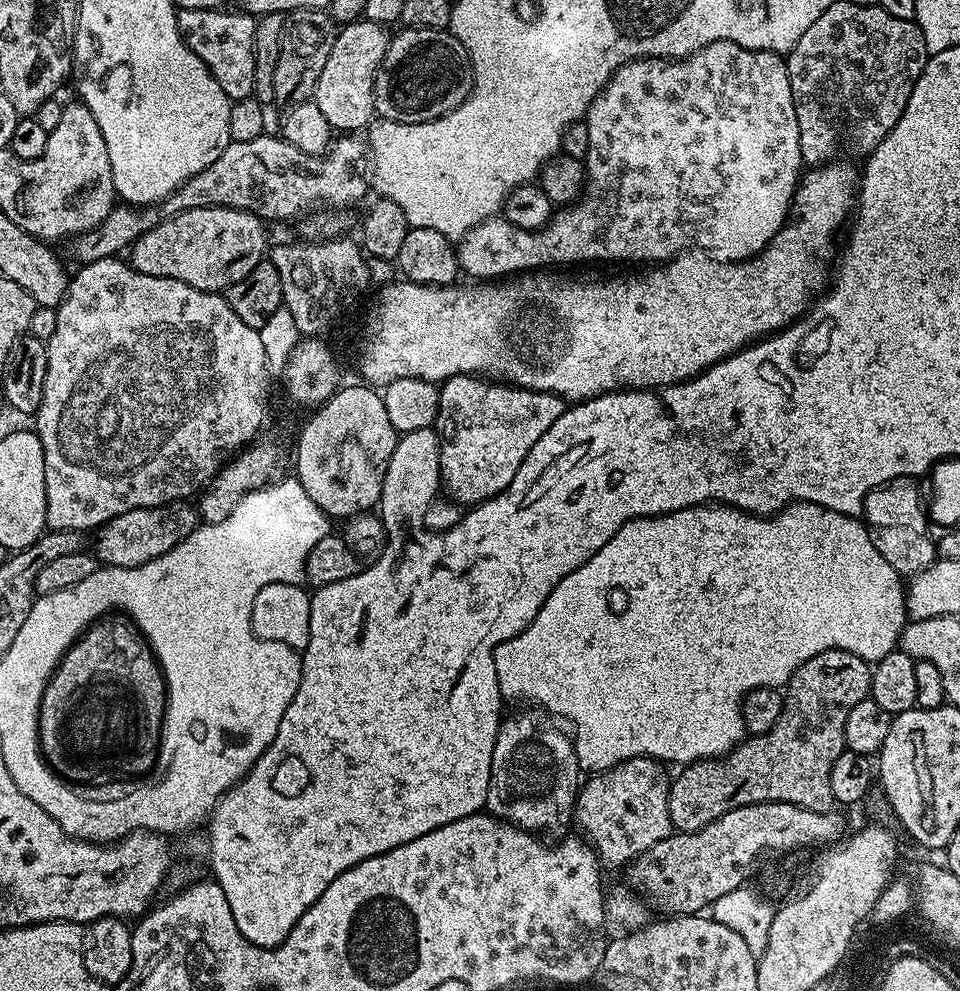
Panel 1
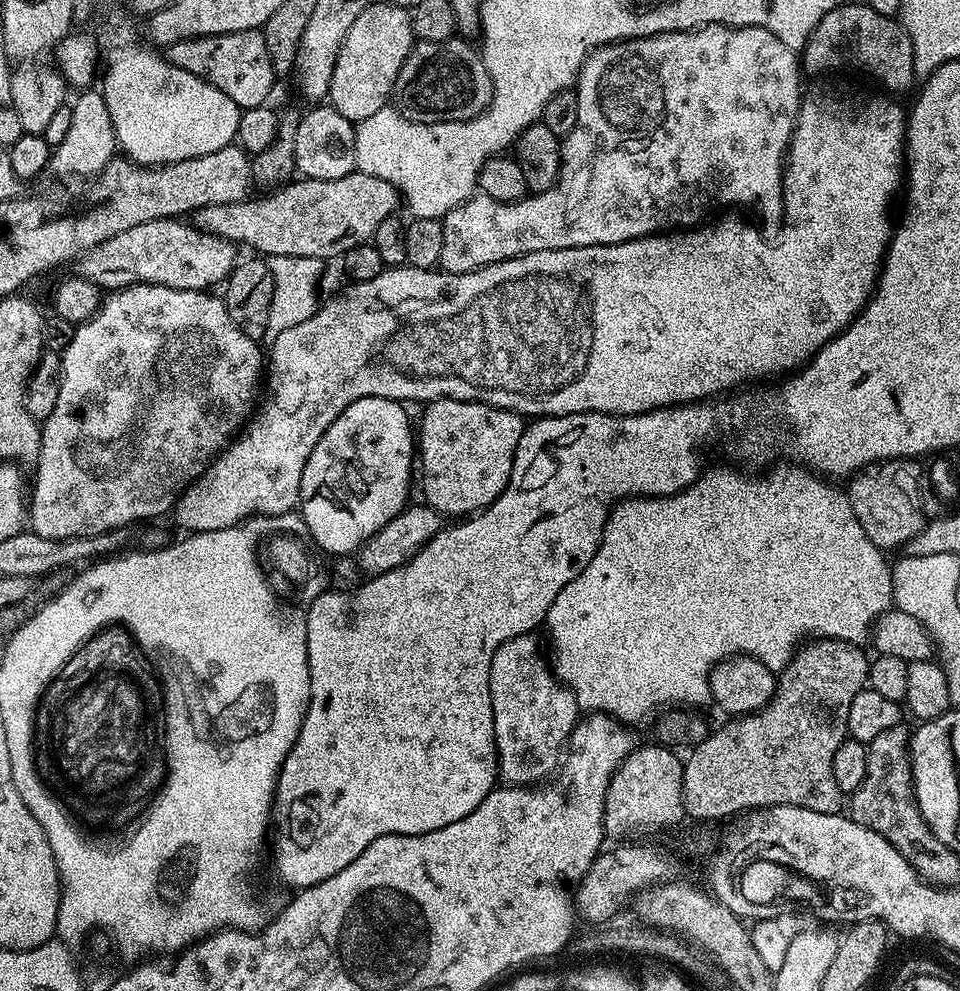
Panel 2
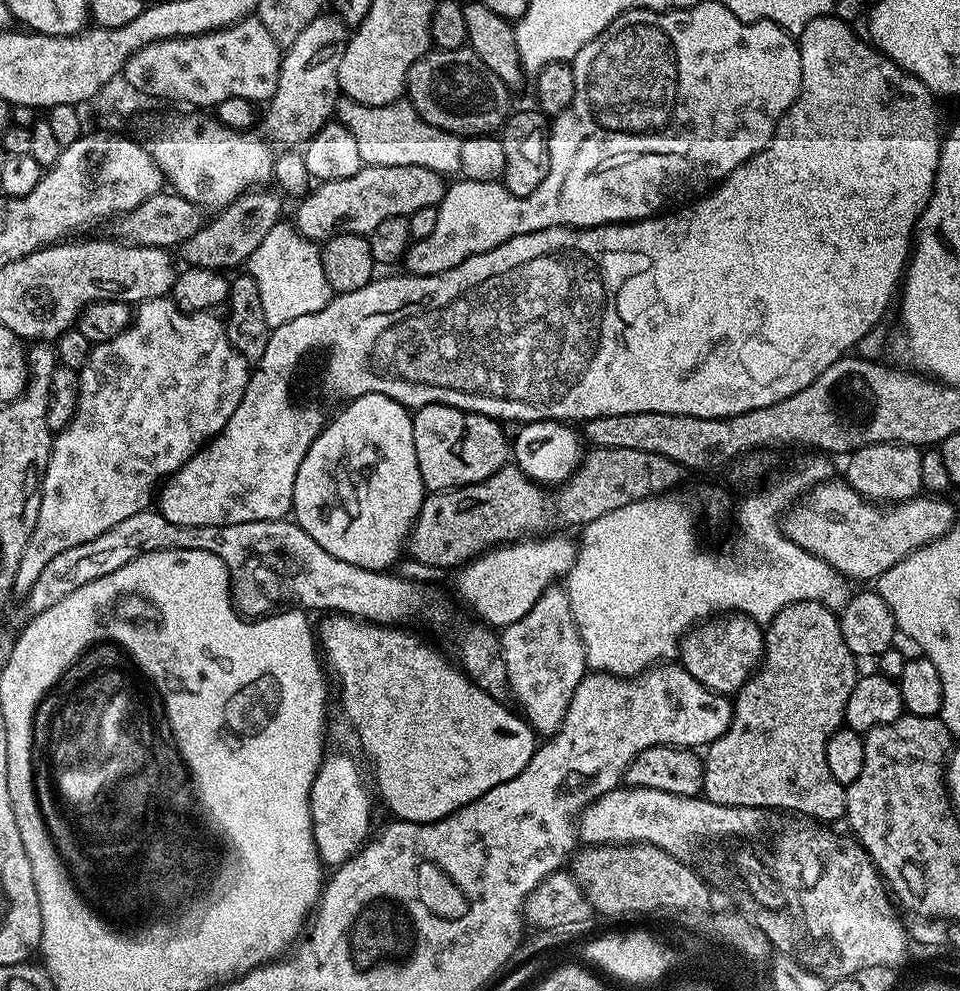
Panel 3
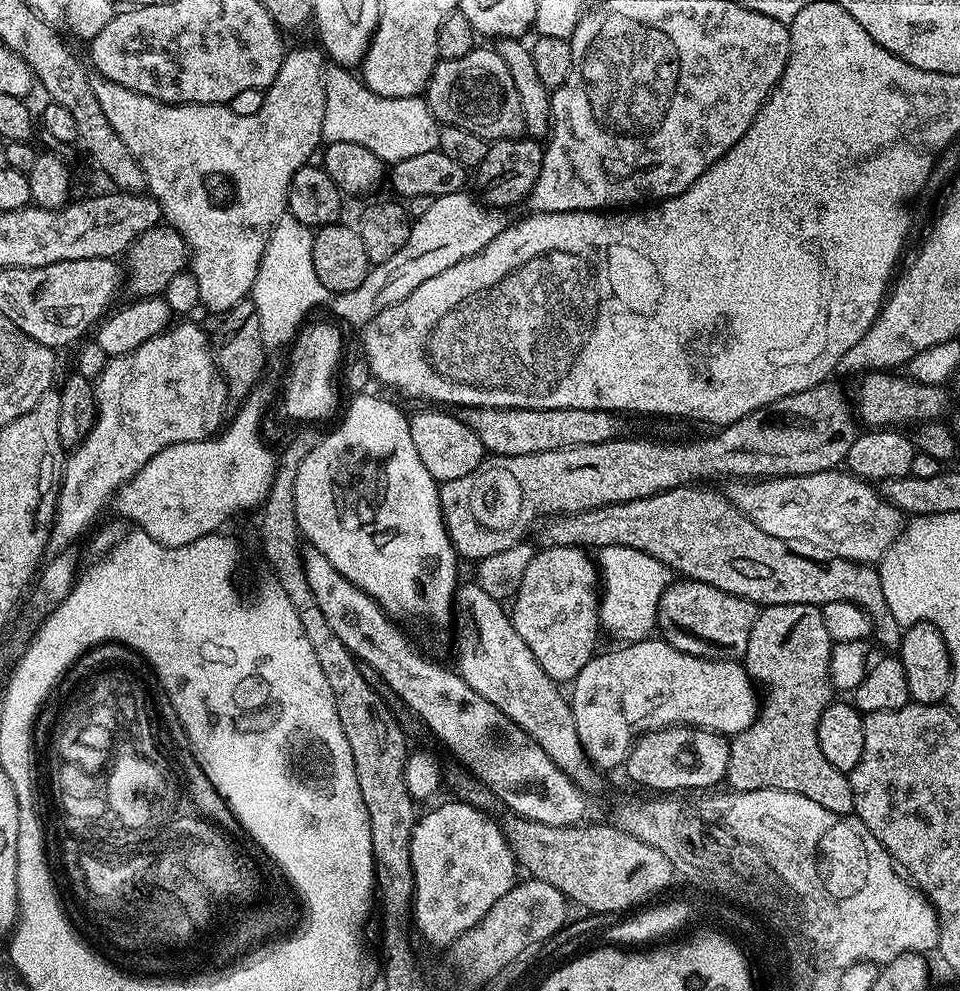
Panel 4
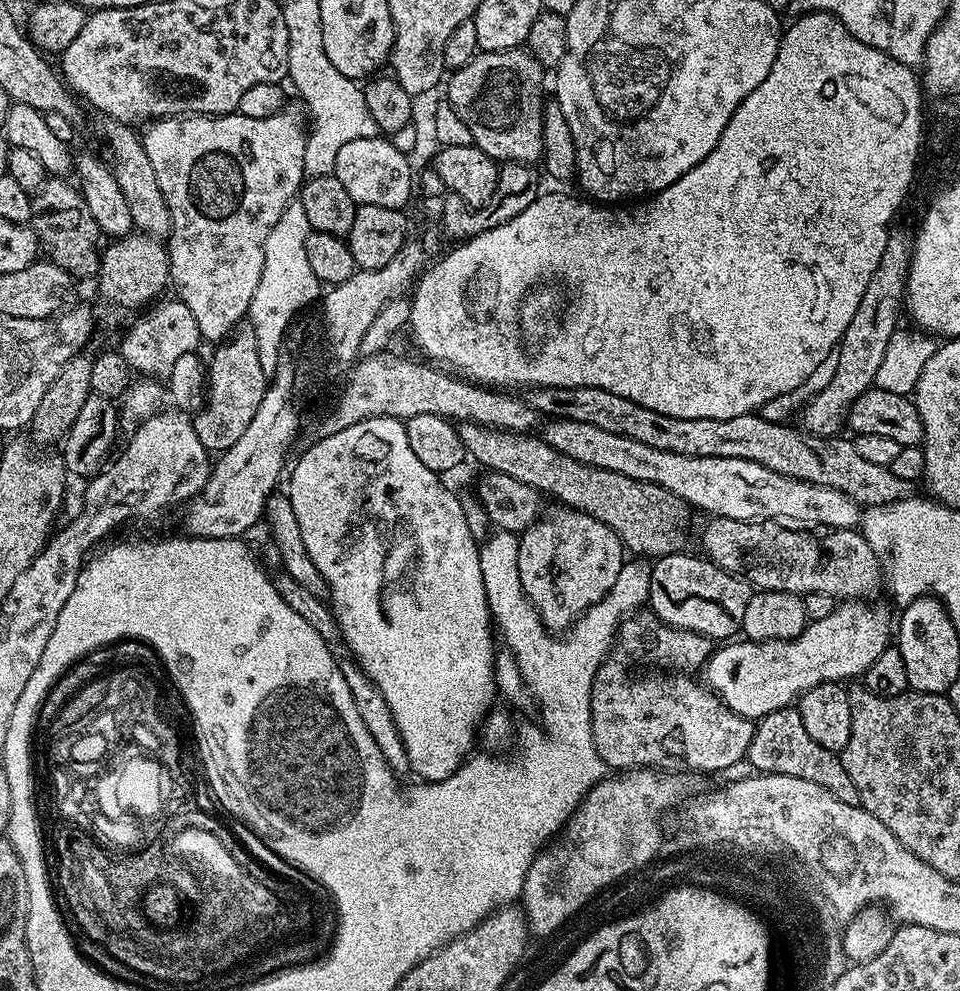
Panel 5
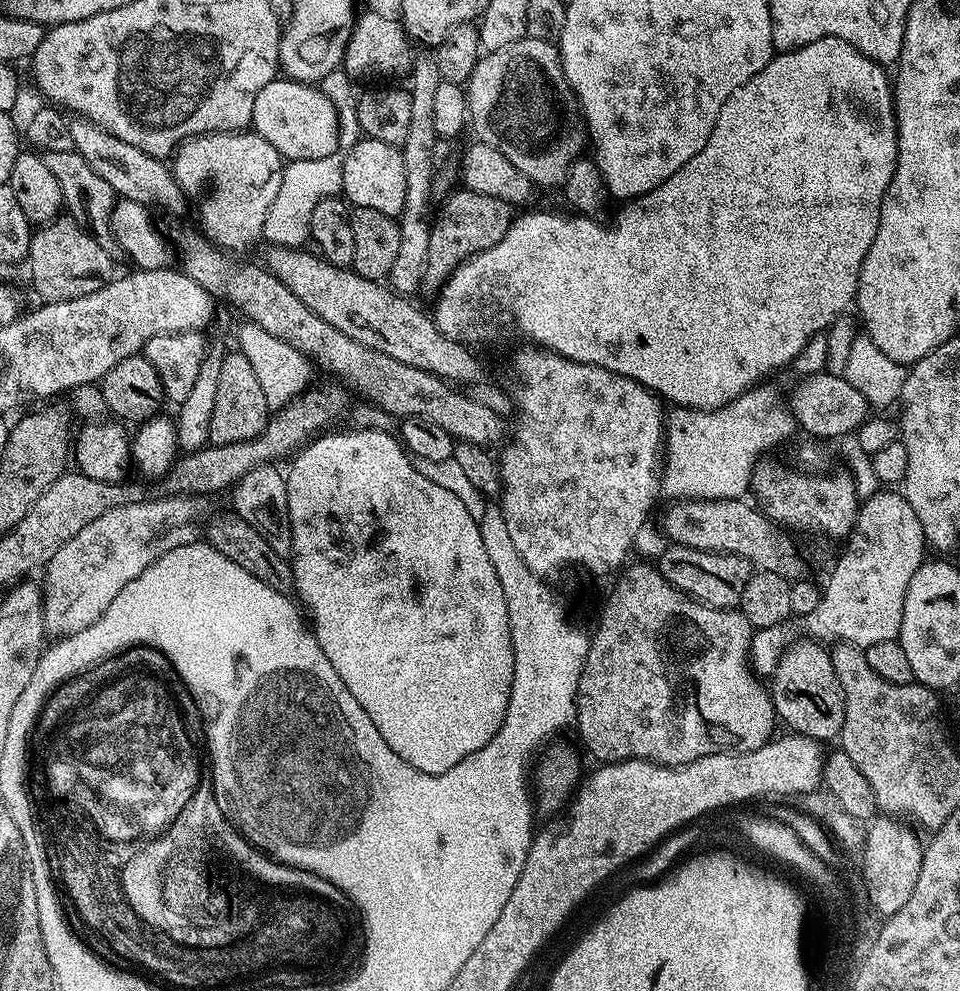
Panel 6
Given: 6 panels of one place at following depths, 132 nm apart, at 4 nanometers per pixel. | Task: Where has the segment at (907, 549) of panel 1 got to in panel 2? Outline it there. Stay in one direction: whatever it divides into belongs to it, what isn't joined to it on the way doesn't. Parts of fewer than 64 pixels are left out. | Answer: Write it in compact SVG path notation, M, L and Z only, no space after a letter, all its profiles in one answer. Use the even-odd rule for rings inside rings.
M915 459L882 460L879 464L869 464L857 471L847 481L846 491L850 498L850 506L854 506L854 514L858 514L858 522L862 522L862 530L881 550L888 548L903 549L919 532L924 529L926 515L924 516L924 500L920 497L922 492L922 468L919 468Z

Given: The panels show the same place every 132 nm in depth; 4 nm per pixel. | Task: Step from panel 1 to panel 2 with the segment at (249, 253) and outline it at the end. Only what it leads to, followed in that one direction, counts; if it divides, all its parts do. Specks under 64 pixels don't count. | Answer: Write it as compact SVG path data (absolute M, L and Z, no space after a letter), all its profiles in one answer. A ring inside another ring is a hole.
M180 218L155 220L142 222L142 226L130 226L130 230L122 230L122 234L114 234L114 238L94 246L94 250L80 257L78 272L84 279L97 284L101 290L128 288L131 284L157 284L170 286L174 290L202 292L215 289L215 284L220 286L227 281L228 275L238 263L236 251L238 248L233 241L206 234L201 228L196 227L195 223L185 222Z

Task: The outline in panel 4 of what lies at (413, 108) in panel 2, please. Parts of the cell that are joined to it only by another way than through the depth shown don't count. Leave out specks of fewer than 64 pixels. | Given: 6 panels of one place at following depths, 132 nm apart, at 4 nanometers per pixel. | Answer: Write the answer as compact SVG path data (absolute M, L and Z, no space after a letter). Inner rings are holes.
M477 46L470 54L466 54L466 58L437 60L434 74L426 89L426 99L434 118L441 125L462 126L462 130L470 130L470 134L478 134L483 140L511 140L524 132L522 102L518 102L518 86L514 86L514 78L510 78L510 70L496 53L495 47Z

